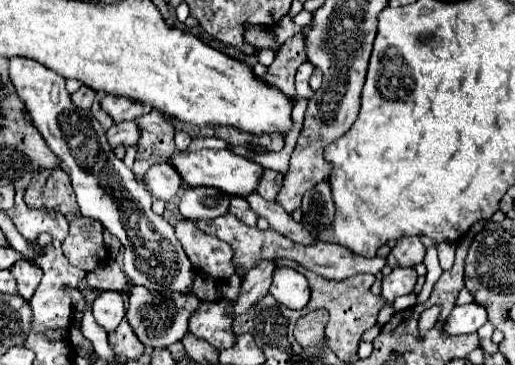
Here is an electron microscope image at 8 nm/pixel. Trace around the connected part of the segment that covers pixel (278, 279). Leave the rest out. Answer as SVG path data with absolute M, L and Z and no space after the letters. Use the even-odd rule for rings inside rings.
M289 267L275 269L269 293L289 309L303 309L311 297L307 279Z

